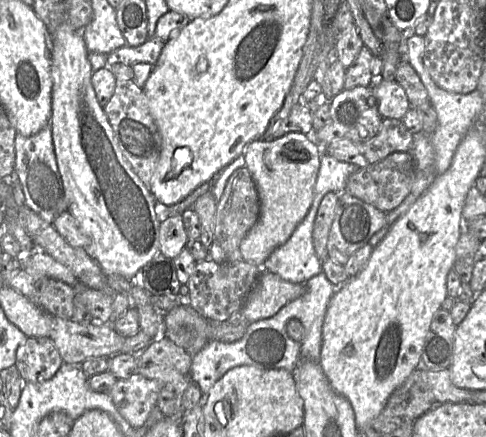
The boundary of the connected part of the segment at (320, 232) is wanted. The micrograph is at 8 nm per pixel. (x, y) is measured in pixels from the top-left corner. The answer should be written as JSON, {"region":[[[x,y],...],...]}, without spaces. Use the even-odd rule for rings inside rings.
{"region":[[[327,193],[322,198],[315,217],[312,232],[313,246],[316,255],[321,262],[328,259],[327,242],[331,225],[334,220],[337,202],[337,193]]]}

